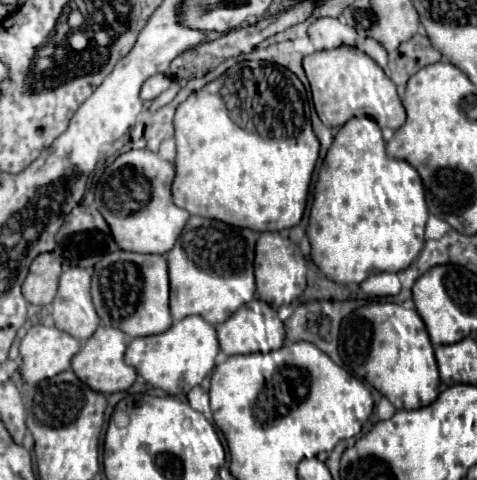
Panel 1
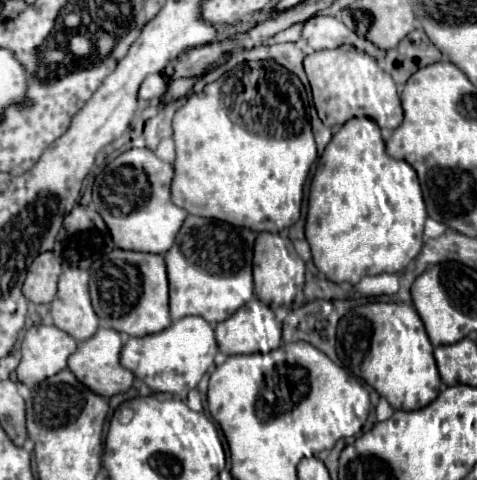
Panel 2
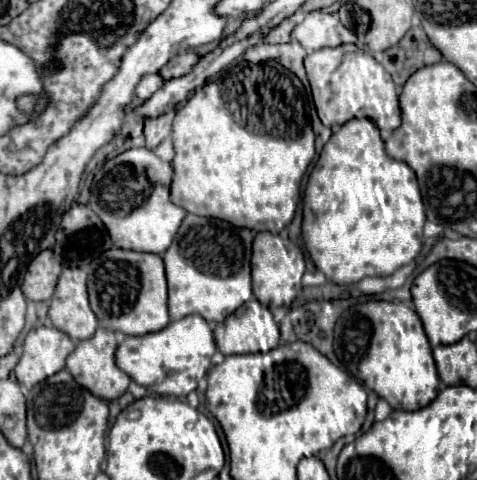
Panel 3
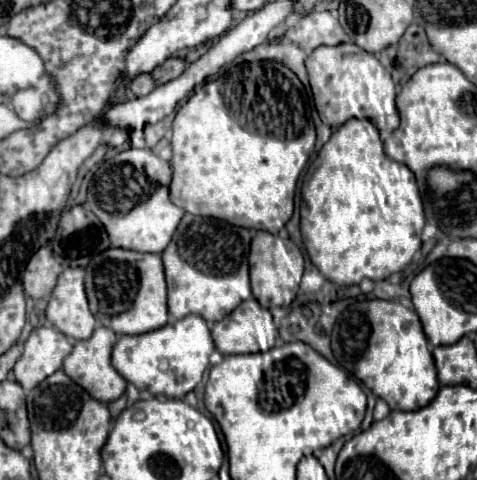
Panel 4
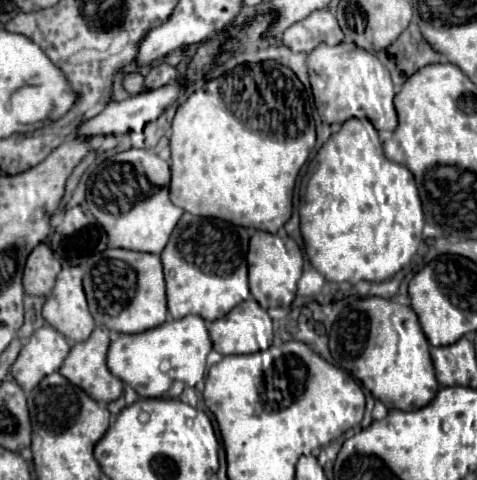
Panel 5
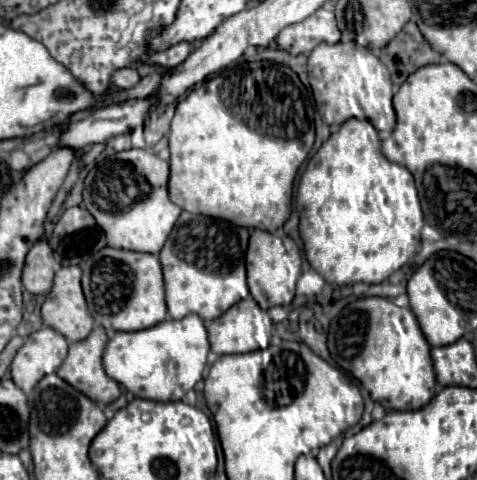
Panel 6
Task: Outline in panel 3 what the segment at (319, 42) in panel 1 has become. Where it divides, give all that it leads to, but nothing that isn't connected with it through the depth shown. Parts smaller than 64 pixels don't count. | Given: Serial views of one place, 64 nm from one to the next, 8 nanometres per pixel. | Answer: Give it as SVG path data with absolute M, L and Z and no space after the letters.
M308 12L304 22L298 24L292 32L292 38L296 34L296 40L306 50L320 50L320 48L334 48L340 44L356 42L356 36L340 24L338 16L326 14L326 12Z

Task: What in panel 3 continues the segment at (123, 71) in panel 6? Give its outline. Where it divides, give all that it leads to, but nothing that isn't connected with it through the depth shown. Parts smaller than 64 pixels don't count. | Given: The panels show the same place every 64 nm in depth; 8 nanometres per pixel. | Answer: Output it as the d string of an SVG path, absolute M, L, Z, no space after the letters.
M150 74L150 76L144 76L138 86L136 86L136 96L140 100L148 100L158 88L162 88L164 84L164 78L160 74Z

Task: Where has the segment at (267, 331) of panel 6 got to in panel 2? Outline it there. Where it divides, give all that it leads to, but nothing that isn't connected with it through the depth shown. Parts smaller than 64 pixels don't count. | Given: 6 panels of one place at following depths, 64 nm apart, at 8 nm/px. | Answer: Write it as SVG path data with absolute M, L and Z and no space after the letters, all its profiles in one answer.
M252 298L244 304L238 312L234 312L228 320L216 326L216 340L222 354L252 354L252 352L270 352L278 348L282 342L282 324L276 320L274 312L262 304L260 300Z

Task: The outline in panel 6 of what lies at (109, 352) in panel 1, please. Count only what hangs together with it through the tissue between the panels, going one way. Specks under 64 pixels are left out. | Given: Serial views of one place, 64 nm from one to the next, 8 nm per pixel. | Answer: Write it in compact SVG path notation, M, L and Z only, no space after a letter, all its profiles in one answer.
M96 326L86 340L74 342L74 344L70 346L64 364L62 364L62 366L58 368L58 372L56 372L56 374L58 374L60 378L64 378L70 386L74 386L76 390L84 392L90 400L94 400L94 402L98 402L98 404L110 404L110 402L114 402L114 400L120 396L120 392L122 392L120 384L118 384L114 378L110 378L110 376L104 372L104 366L102 366L102 354L104 354L106 344L108 344L106 330L100 328L100 326Z

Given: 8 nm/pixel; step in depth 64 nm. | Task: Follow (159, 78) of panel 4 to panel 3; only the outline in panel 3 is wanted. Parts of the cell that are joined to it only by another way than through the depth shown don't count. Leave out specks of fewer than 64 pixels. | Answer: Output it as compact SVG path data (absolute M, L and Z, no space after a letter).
M180 52L178 56L174 56L174 58L160 70L160 76L162 76L164 80L180 78L180 76L192 72L192 68L198 64L200 58L202 58L202 54L196 54L196 52Z

